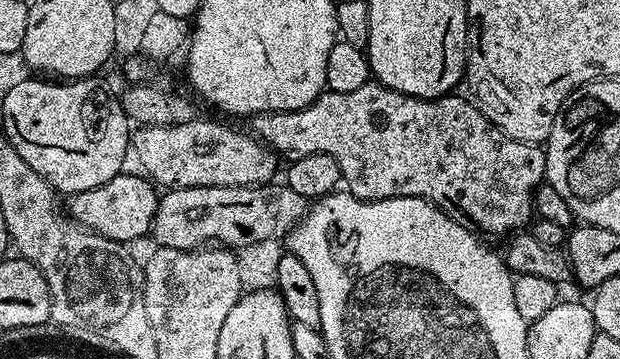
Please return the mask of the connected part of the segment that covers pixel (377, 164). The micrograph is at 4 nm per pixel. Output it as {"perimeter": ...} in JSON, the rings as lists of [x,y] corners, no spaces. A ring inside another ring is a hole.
{"perimeter":[[[370,80],[363,84],[363,88],[355,88],[355,92],[323,92],[302,110],[279,110],[276,114],[256,115],[252,119],[251,130],[274,154],[289,162],[315,152],[335,156],[344,189],[364,202],[425,198],[478,235],[512,235],[528,227],[534,217],[534,194],[537,187],[546,181],[545,151],[532,142],[508,138],[468,97],[453,97],[416,98]]]}

